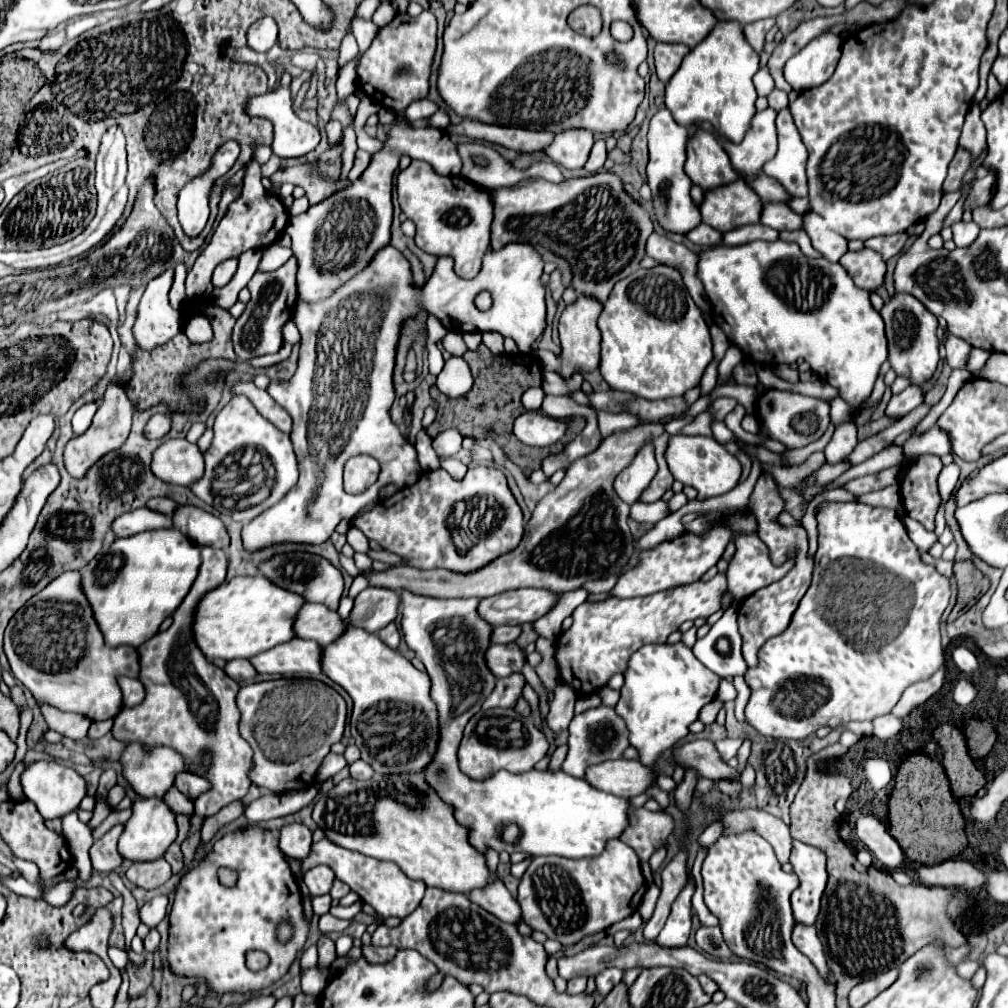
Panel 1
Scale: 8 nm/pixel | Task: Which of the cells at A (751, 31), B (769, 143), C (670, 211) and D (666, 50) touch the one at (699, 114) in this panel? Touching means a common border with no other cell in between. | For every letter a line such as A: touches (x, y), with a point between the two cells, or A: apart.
A: touches (747, 41)
B: touches (744, 133)
C: touches (674, 118)
D: touches (678, 67)

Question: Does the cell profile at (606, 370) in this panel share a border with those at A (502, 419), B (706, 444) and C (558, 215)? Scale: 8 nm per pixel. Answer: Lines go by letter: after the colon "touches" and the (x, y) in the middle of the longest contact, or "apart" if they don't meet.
A: apart
B: apart
C: touches (618, 281)

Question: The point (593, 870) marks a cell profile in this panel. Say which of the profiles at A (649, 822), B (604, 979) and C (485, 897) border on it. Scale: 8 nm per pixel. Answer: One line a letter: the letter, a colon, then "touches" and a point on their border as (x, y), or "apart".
A: touches (631, 847)
B: apart
C: touches (519, 908)

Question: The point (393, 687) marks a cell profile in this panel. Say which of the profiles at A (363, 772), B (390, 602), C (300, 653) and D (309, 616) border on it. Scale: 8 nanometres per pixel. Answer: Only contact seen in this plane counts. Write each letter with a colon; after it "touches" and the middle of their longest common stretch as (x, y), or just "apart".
A: touches (368, 764)
B: touches (360, 627)
C: touches (320, 660)
D: touches (339, 636)

